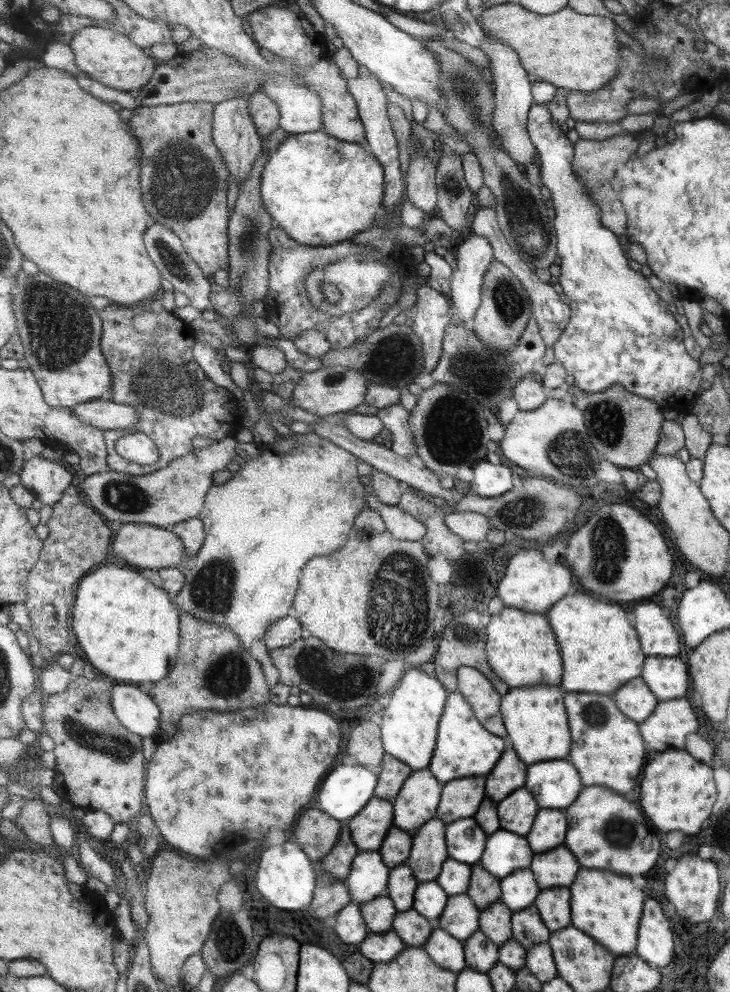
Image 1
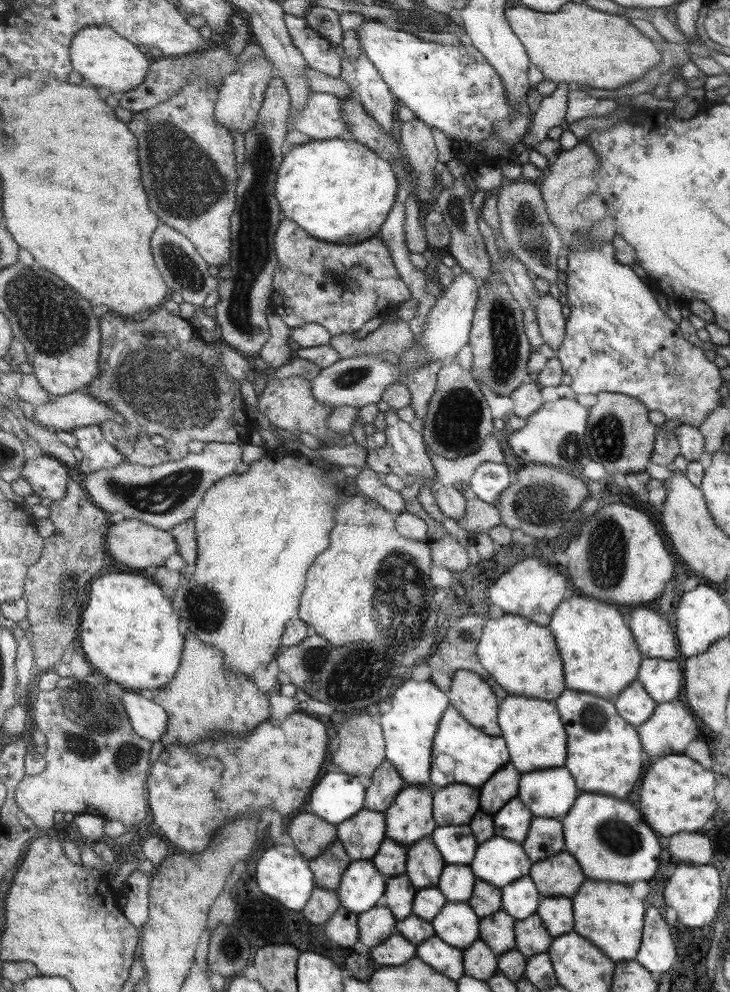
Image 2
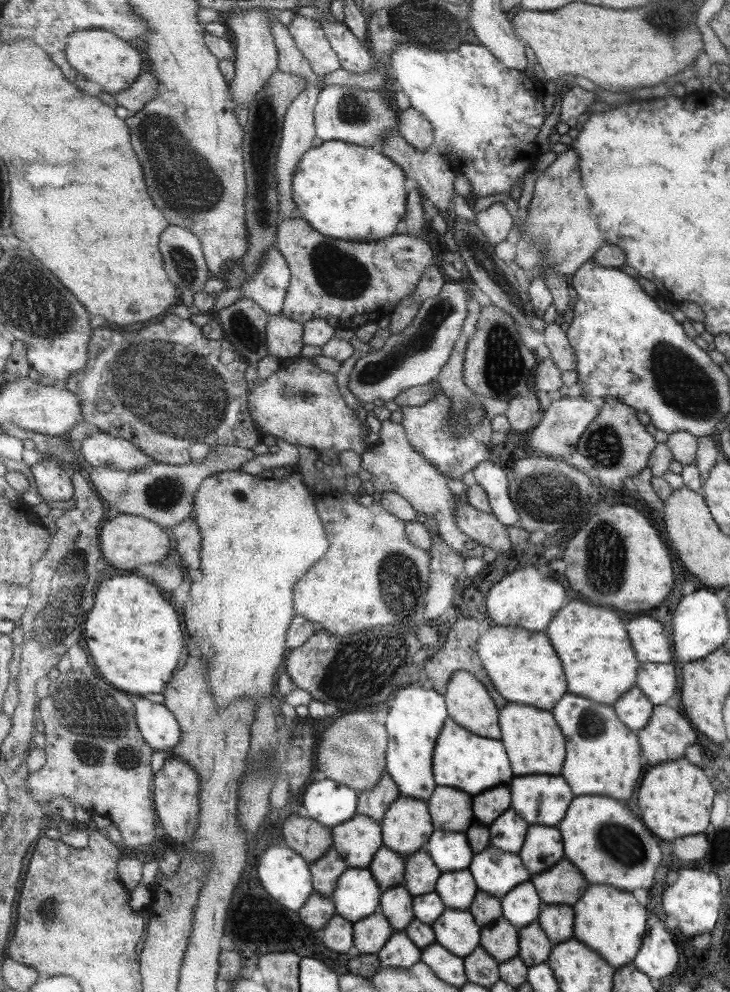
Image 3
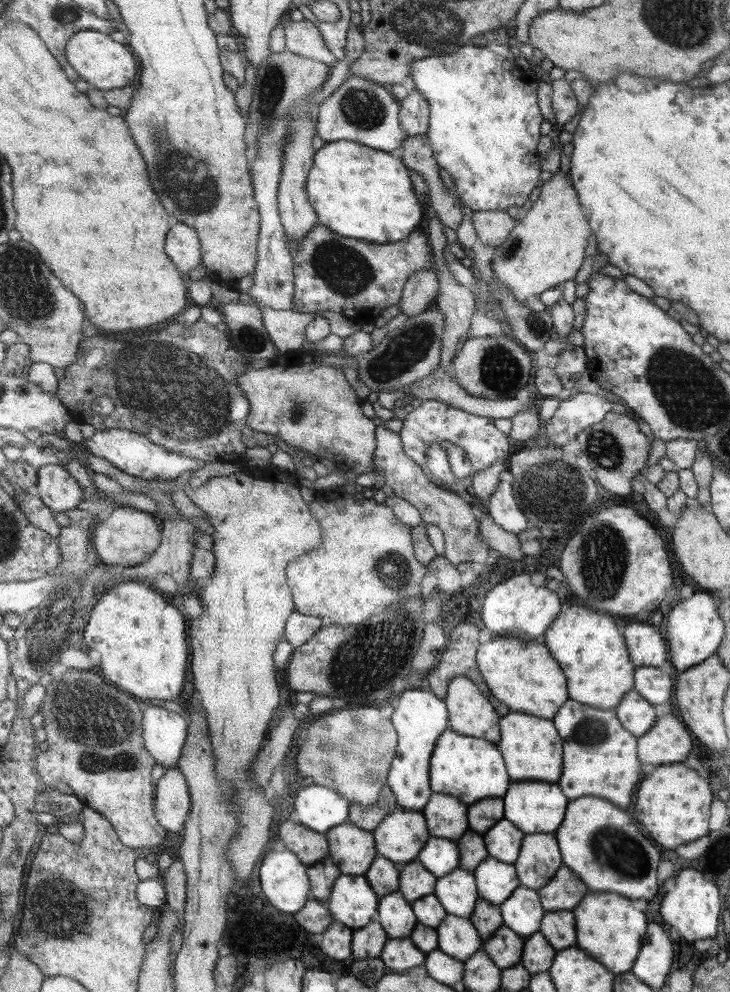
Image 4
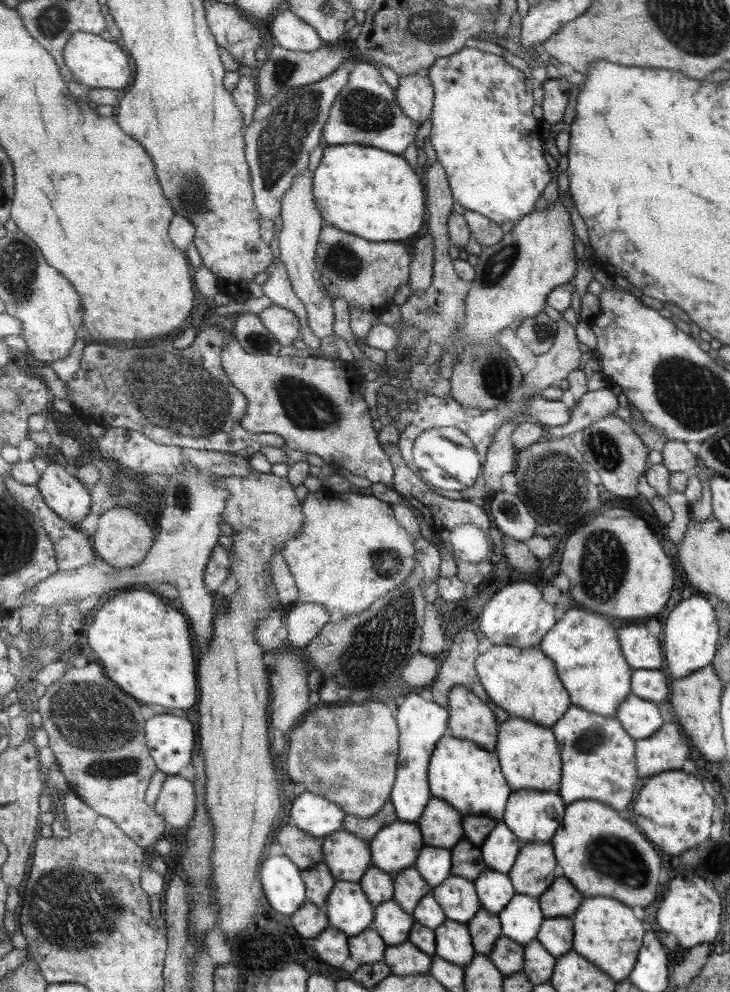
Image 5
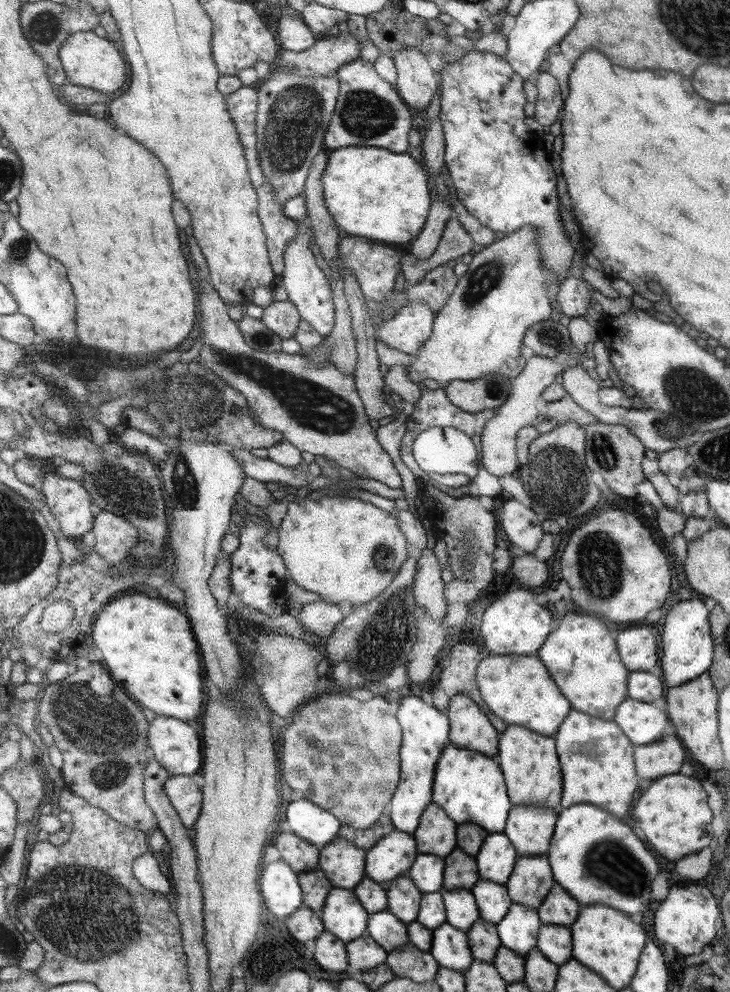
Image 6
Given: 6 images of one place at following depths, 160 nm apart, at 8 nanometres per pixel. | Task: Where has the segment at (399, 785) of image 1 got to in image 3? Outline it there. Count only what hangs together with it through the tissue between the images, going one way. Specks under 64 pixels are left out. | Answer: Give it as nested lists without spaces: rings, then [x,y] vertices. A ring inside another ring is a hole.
[[[387,770],[371,790],[367,789],[360,793],[358,814],[373,817],[381,823],[389,807],[401,795],[399,785]]]

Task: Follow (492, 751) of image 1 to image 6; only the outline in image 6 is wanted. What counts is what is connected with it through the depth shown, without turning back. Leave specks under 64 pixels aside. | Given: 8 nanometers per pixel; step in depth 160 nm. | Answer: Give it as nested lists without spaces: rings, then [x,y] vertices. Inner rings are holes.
[[[452,743],[442,752],[437,763],[434,782],[434,802],[440,804],[447,814],[458,824],[475,823],[486,828],[490,834],[502,832],[509,814],[509,802],[505,796],[505,780],[501,766],[495,758],[485,756],[483,753],[471,749],[457,748]]]

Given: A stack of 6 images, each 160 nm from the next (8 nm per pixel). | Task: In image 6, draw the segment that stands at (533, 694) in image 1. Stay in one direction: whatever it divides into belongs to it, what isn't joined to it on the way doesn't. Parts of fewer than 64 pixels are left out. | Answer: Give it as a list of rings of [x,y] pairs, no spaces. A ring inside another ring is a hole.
[[[506,725],[499,736],[499,752],[495,756],[501,766],[507,785],[507,796],[516,805],[537,805],[560,810],[562,774],[553,737],[539,736],[537,732],[523,725]]]

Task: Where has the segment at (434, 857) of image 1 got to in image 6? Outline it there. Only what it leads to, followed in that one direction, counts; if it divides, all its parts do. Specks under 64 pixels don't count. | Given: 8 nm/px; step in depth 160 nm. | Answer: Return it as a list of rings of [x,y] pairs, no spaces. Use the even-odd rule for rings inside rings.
[[[406,875],[386,885],[390,898],[388,909],[407,924],[418,920],[425,895],[411,879]]]

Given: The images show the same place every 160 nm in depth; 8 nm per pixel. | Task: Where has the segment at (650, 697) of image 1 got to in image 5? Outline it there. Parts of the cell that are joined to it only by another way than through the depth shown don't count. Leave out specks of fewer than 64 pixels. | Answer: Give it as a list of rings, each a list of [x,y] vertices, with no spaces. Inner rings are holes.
[[[633,694],[619,703],[614,716],[633,740],[643,740],[653,736],[661,724],[664,724],[655,704]]]

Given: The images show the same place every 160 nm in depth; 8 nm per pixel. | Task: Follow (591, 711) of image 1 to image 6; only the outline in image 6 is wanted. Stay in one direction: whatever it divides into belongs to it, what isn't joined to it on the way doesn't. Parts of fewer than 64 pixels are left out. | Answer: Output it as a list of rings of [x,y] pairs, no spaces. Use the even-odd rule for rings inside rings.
[[[571,711],[553,736],[561,764],[562,787],[560,809],[587,802],[605,809],[613,816],[623,816],[633,802],[637,778],[633,770],[633,746],[613,720],[601,720],[584,712]]]

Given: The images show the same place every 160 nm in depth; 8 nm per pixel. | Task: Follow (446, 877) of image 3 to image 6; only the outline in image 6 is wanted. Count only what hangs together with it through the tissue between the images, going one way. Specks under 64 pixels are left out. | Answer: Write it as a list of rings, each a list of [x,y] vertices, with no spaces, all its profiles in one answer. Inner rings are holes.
[[[443,888],[441,893],[448,912],[448,923],[468,933],[482,917],[474,892],[465,888],[455,888],[455,890]]]

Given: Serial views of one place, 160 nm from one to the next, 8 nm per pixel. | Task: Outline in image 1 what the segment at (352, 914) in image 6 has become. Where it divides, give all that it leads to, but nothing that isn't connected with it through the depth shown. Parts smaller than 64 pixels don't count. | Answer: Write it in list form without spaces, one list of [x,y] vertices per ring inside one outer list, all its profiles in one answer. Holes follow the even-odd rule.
[[[363,851],[355,857],[354,867],[351,874],[346,878],[346,884],[349,886],[354,902],[361,905],[368,900],[376,899],[378,896],[386,894],[388,891],[391,868],[383,860],[381,851]]]

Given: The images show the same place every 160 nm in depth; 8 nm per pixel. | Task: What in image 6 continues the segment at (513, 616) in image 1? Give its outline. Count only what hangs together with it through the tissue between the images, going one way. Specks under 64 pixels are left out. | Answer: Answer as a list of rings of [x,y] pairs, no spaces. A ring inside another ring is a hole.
[[[489,654],[481,662],[477,678],[481,694],[497,718],[507,725],[523,725],[539,736],[553,737],[571,710],[570,702],[562,695],[539,657]]]

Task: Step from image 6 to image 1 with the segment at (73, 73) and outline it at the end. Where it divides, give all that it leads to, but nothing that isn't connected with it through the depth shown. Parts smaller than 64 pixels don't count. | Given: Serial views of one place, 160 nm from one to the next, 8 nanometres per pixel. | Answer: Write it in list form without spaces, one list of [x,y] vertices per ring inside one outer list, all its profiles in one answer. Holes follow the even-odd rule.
[[[85,27],[75,33],[71,41],[76,54],[76,63],[90,78],[100,81],[109,88],[135,94],[150,82],[160,63],[147,56],[131,37],[105,27]]]

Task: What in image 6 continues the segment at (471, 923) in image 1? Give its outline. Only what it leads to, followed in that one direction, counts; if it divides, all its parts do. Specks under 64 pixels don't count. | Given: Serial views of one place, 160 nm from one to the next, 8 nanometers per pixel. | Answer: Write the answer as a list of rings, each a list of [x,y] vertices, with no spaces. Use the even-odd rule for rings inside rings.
[[[448,922],[434,930],[431,954],[442,967],[466,972],[476,959],[468,933]]]

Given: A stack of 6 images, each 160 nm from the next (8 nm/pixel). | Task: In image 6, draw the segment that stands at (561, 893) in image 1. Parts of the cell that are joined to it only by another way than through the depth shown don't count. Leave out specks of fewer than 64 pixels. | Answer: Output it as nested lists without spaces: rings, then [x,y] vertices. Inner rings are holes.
[[[542,925],[538,930],[537,949],[556,965],[563,964],[571,956],[571,937],[565,925]]]

